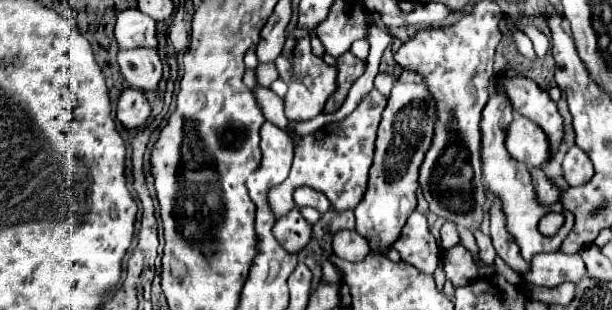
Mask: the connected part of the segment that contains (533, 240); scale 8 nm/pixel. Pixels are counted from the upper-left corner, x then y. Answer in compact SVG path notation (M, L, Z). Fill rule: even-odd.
M490 92L490 100L484 106L484 110L482 110L482 122L480 122L480 132L482 132L482 170L484 170L486 194L490 198L498 198L502 202L502 212L506 214L506 228L514 236L522 258L530 264L532 258L536 254L540 254L540 252L556 252L556 250L560 250L560 244L564 242L564 238L570 234L570 230L574 226L574 216L568 210L564 212L564 206L560 202L556 202L556 204L538 204L536 190L534 190L534 184L530 180L528 166L516 162L508 154L508 150L504 146L506 130L508 130L508 124L512 122L512 118L514 118L514 114L512 114L510 102L502 94ZM548 212L562 212L564 218L566 218L564 226L552 238L546 238L546 236L542 236L538 232L538 222Z

